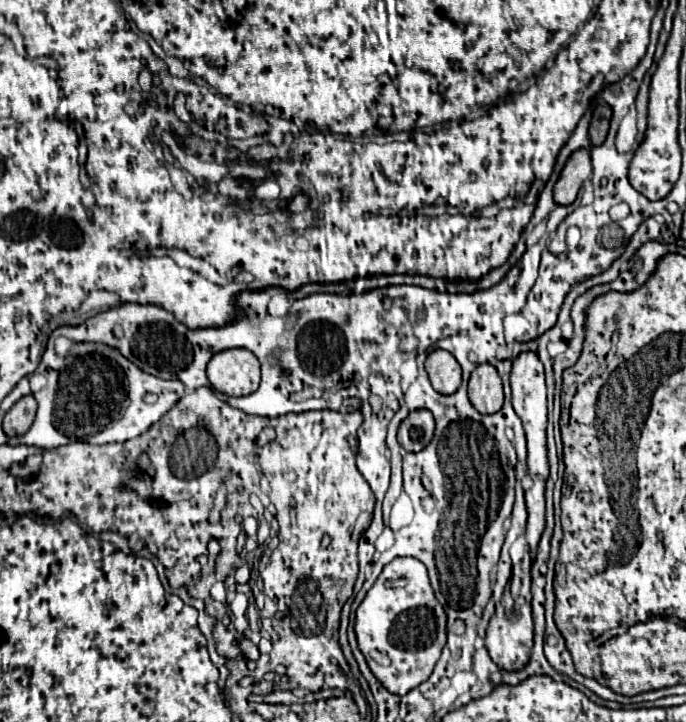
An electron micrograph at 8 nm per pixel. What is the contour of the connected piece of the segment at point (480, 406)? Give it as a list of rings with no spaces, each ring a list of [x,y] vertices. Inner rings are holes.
[[[480,363],[472,371],[468,381],[468,397],[480,413],[496,413],[502,409],[504,393],[496,367],[490,363]]]

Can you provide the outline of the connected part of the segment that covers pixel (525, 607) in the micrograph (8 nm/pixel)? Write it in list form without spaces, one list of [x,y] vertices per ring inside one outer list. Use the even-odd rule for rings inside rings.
[[[512,589],[504,591],[504,597],[498,603],[496,613],[490,619],[490,625],[486,629],[486,639],[484,639],[486,649],[492,661],[502,671],[518,671],[530,661],[530,649],[532,649],[532,637],[534,637],[530,599],[532,599],[530,589],[518,589],[518,593],[512,593]]]

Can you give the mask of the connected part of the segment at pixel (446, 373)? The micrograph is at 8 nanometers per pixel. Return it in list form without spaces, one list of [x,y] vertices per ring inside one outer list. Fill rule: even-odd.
[[[434,349],[426,357],[426,373],[438,393],[454,393],[462,381],[462,371],[456,357],[444,349]]]

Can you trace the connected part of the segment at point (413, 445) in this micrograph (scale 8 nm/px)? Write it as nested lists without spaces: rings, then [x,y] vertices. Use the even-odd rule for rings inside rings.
[[[428,409],[410,411],[408,417],[400,423],[398,443],[412,453],[422,451],[434,435],[434,417]]]

